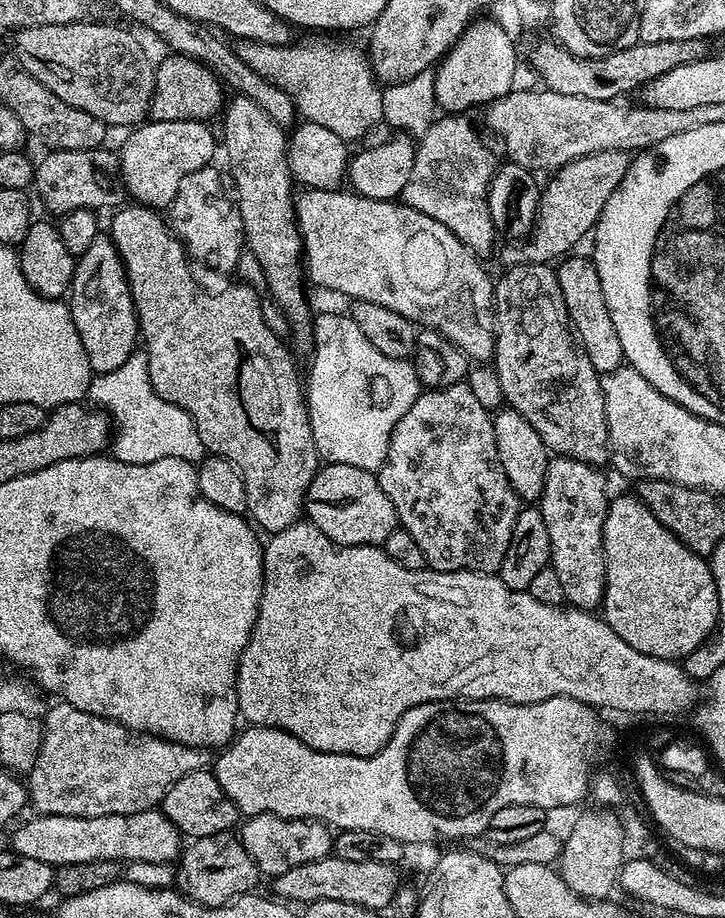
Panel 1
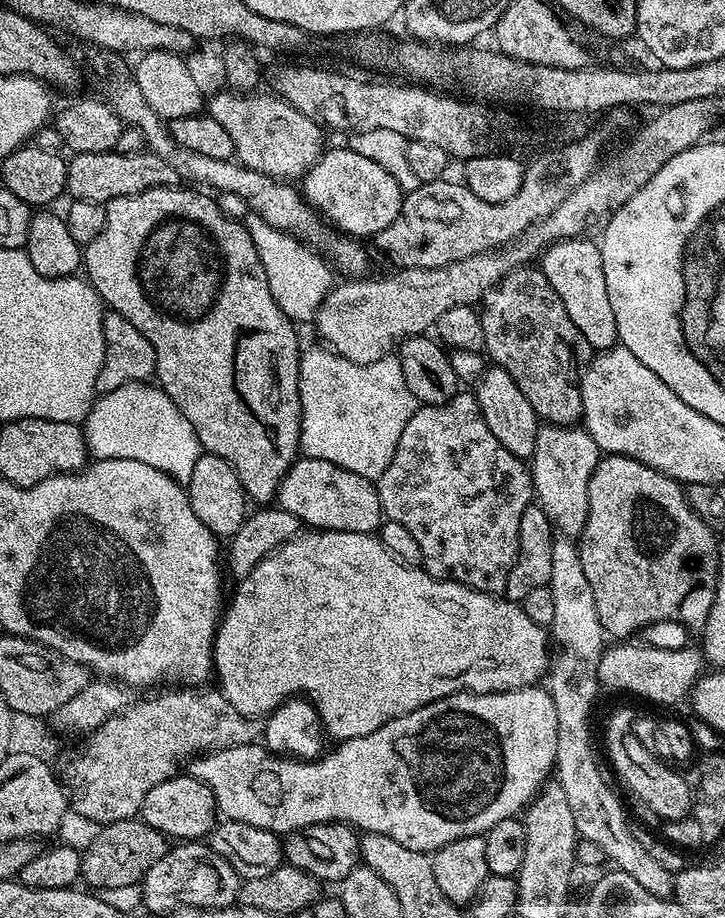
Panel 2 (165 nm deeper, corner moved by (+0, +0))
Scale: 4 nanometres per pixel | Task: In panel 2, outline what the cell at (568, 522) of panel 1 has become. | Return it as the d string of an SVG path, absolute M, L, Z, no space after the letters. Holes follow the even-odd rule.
M545 423L538 430L538 442L534 442L534 454L530 457L532 491L535 503L561 537L578 538L582 534L588 513L590 478L601 459L600 447L583 427Z

